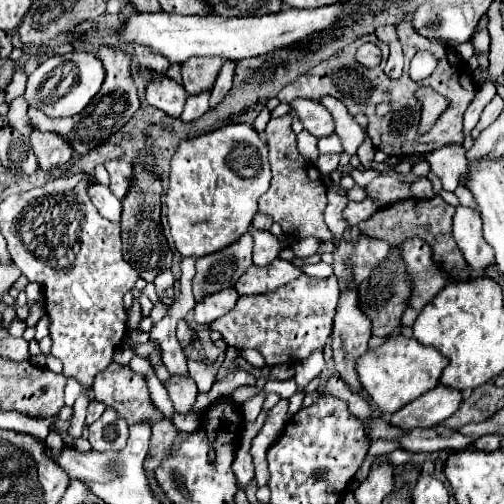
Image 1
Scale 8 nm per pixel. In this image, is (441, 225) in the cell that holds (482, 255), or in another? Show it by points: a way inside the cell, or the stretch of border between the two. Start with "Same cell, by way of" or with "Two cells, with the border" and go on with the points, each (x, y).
Two cells, with the border (456, 208), (452, 223), (453, 238), (455, 238), (457, 246), (461, 249), (470, 267)

